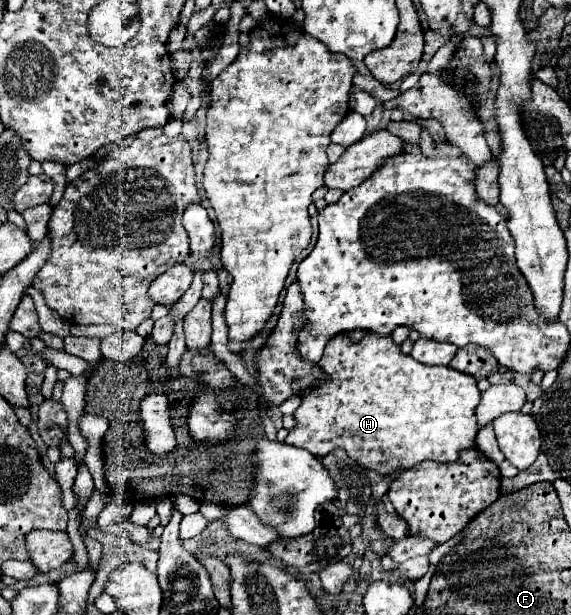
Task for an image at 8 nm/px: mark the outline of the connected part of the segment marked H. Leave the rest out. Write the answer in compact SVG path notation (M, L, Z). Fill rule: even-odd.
M370 332L358 342L350 342L342 334L332 338L326 344L320 368L324 378L304 392L302 404L294 412L296 426L288 432L286 444L304 448L314 456L326 456L334 448L344 448L362 468L374 470L382 478L396 470L408 470L422 460L456 462L460 448L474 446L478 434L474 410L480 402L474 376L456 372L450 366L420 364L412 356L404 356L392 338Z

